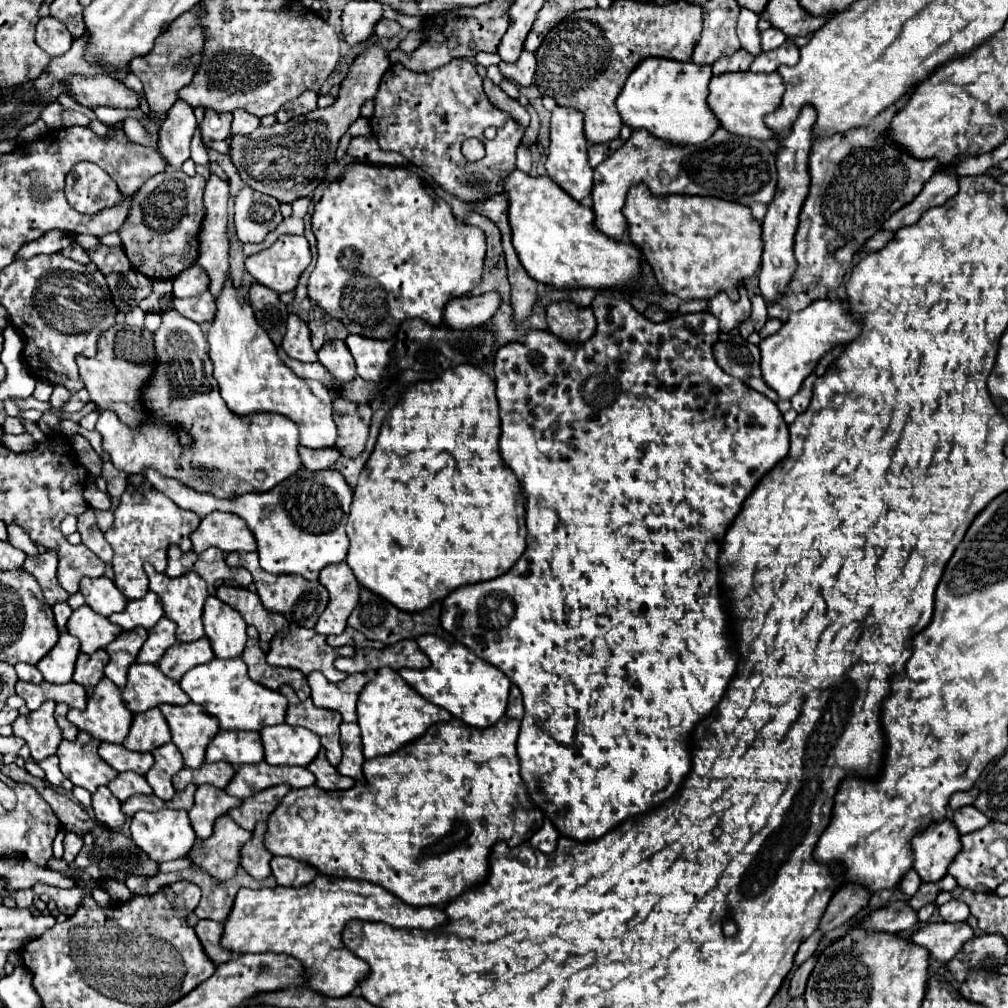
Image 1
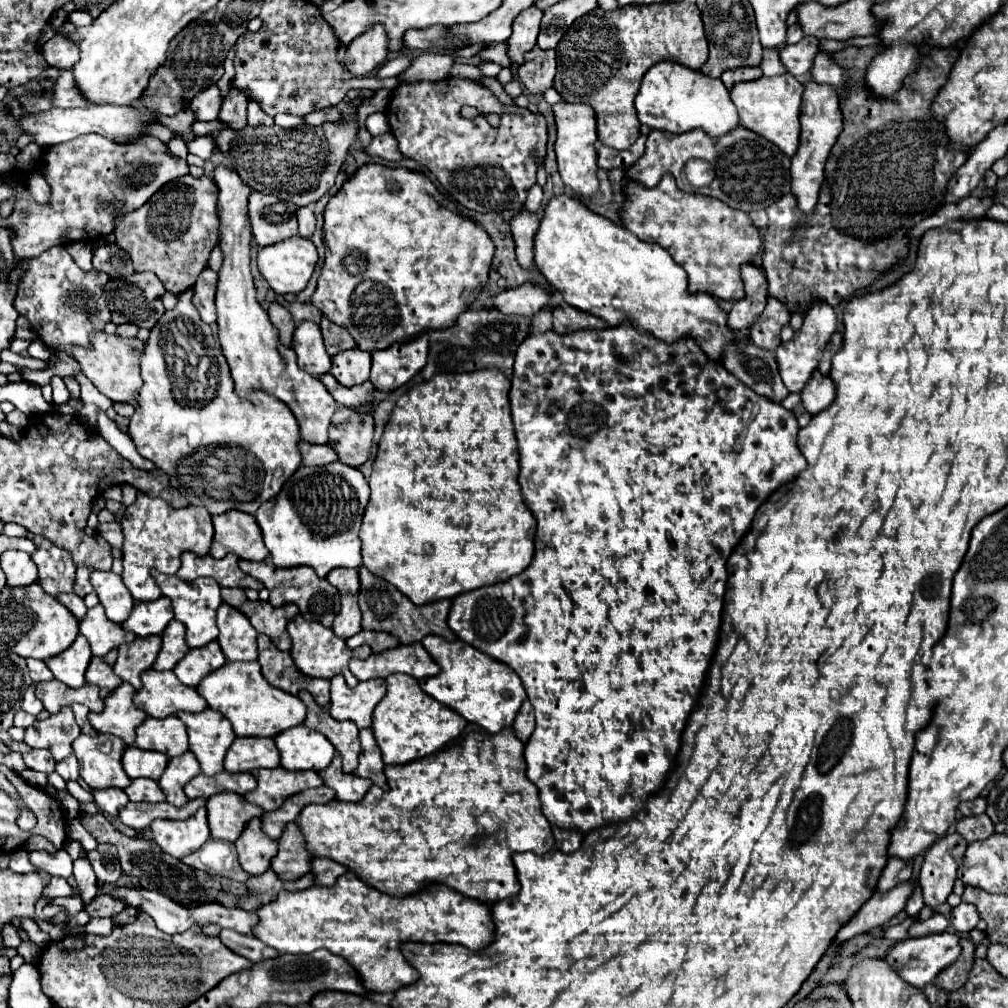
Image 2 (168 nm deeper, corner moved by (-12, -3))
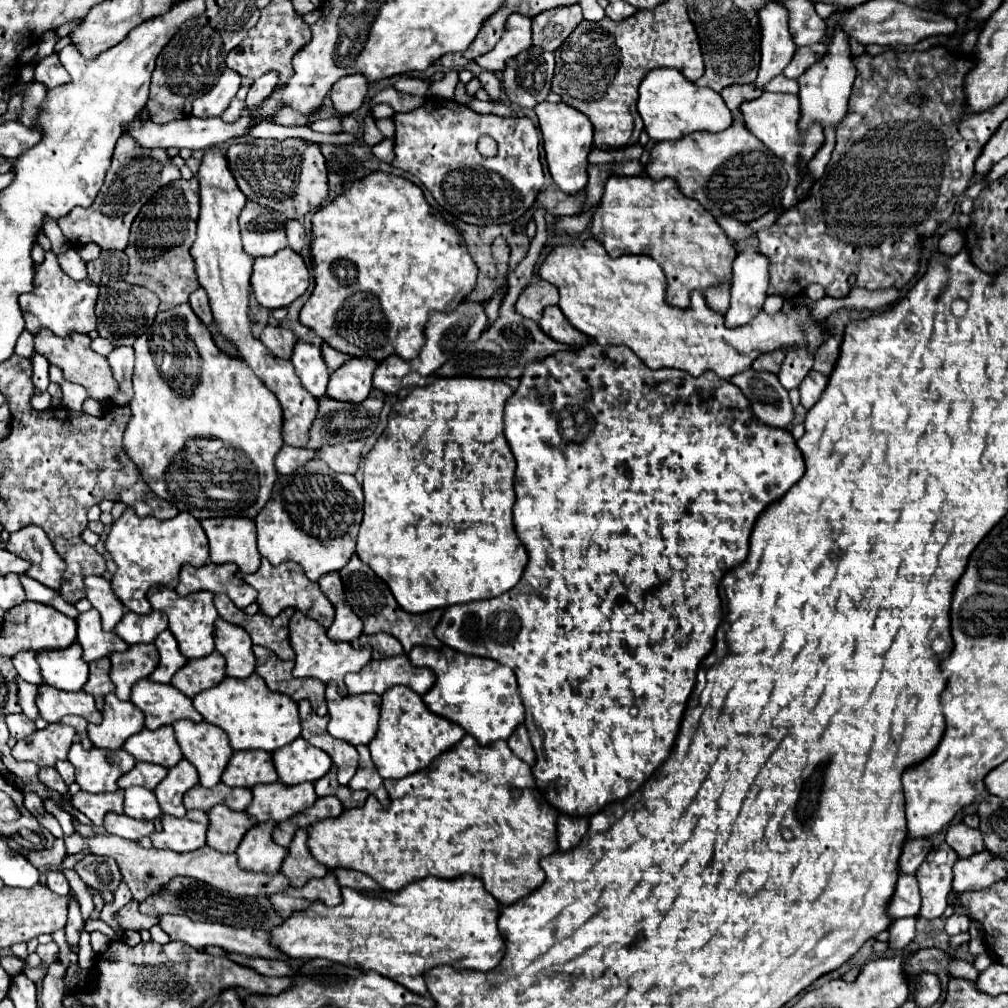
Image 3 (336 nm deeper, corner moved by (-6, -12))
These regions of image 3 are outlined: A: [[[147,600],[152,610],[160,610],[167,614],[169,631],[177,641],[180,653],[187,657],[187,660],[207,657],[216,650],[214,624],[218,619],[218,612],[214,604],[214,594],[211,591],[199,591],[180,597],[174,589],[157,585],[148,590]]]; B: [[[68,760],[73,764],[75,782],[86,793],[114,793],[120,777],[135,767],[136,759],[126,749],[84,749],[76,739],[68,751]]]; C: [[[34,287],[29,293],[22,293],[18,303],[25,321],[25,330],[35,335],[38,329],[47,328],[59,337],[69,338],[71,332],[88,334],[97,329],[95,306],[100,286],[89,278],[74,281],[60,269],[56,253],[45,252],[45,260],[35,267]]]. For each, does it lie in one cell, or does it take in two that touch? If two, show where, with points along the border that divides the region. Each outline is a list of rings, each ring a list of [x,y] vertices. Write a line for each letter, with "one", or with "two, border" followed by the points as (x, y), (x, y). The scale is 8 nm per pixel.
A: one
B: one
C: one

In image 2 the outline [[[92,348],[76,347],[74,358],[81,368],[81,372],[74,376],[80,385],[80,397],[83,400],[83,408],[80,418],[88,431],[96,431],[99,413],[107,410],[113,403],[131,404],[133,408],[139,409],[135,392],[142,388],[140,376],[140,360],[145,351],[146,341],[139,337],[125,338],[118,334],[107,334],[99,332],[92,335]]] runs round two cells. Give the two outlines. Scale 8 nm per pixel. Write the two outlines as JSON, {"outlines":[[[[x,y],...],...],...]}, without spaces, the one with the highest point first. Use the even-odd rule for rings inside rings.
{"outlines":[[[[107,332],[92,335],[91,339],[92,348],[76,347],[74,351],[74,358],[80,365],[81,372],[113,403],[127,402],[133,408],[139,409],[138,400],[134,395],[142,388],[140,360],[145,351],[146,341],[140,340],[139,337],[125,338]]],[[[83,372],[74,377],[79,382],[80,397],[83,400],[83,408],[80,411],[82,423],[85,424],[88,431],[96,431],[99,413],[113,406],[113,402],[105,394],[99,392],[99,389]]]]}

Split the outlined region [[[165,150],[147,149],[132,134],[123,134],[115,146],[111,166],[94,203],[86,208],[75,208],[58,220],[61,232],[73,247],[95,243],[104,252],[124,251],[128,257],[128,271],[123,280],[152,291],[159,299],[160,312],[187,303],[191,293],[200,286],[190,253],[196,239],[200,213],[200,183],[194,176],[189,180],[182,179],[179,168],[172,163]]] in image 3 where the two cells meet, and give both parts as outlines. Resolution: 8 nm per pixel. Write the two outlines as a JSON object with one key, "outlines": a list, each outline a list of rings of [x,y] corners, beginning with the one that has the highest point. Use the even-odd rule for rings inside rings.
{"outlines":[[[[123,134],[114,149],[111,166],[107,170],[103,186],[94,203],[86,208],[75,208],[72,213],[58,220],[58,225],[69,245],[78,247],[95,243],[104,252],[124,251],[133,220],[139,210],[158,189],[181,178],[179,168],[167,156],[163,148],[147,149],[134,139],[132,134]]],[[[194,176],[189,180],[171,181],[148,199],[133,220],[124,250],[128,257],[128,271],[123,280],[152,291],[159,299],[160,312],[187,303],[191,293],[200,286],[190,253],[200,213],[199,188],[198,178]]]]}

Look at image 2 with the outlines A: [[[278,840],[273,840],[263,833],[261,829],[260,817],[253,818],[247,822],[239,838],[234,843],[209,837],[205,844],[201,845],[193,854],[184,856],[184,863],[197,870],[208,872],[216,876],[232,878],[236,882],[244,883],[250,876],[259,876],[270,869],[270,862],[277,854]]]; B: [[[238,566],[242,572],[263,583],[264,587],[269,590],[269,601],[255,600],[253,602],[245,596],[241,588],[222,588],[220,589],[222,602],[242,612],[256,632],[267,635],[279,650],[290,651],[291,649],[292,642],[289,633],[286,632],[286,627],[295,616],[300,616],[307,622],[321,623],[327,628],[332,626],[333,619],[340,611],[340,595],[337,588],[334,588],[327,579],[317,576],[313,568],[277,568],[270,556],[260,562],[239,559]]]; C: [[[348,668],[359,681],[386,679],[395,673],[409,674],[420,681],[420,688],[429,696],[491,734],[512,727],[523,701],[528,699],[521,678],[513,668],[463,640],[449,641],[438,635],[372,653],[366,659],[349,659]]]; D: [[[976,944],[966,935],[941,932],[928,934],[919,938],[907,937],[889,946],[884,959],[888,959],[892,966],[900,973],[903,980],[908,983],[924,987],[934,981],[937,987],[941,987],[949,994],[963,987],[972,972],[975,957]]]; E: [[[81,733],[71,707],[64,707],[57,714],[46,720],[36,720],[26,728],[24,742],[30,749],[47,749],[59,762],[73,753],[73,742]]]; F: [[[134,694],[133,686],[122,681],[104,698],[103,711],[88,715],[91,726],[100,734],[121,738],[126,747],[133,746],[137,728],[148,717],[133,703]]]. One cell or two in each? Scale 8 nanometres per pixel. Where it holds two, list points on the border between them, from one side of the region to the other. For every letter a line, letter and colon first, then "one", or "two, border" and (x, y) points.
A: two, border (234, 843), (238, 864), (250, 875)
B: two, border (268, 602), (274, 606), (292, 602), (296, 606), (299, 615)
C: two, border (418, 642), (424, 647), (439, 668), (434, 675), (425, 677), (420, 681)
D: two, border (962, 936), (959, 942), (961, 948), (959, 958), (954, 963), (948, 965), (934, 980)
E: one
F: one

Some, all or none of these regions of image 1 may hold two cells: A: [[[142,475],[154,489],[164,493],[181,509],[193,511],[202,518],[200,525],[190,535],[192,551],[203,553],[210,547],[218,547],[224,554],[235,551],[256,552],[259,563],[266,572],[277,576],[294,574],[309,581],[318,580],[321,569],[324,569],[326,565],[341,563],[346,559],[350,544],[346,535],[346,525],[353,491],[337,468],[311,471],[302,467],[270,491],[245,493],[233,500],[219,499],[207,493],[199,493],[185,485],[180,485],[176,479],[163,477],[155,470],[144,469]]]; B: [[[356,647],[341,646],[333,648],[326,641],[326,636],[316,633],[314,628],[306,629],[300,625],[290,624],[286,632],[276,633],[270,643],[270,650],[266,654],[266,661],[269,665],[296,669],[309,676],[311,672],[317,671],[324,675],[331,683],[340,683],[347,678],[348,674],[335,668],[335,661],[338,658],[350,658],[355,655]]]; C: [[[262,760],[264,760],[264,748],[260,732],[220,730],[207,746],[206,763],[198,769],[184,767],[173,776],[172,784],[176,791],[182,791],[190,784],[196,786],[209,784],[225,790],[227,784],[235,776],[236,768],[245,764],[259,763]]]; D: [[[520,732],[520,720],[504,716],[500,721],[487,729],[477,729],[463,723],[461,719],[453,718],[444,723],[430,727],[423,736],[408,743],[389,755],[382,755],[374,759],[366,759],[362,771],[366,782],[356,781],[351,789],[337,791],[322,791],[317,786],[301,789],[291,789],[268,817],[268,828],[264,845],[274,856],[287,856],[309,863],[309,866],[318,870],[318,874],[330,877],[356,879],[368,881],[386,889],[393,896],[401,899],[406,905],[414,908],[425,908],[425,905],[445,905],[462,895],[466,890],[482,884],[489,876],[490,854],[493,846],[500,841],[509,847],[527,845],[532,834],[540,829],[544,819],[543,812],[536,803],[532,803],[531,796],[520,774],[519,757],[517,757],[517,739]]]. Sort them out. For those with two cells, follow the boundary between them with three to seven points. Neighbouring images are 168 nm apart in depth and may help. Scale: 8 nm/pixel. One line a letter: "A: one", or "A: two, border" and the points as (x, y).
A: two, border (201, 517), (213, 510), (233, 512), (246, 524), (254, 536), (257, 547), (256, 551)
B: one
C: two, border (206, 762), (225, 761), (235, 768)
D: one

